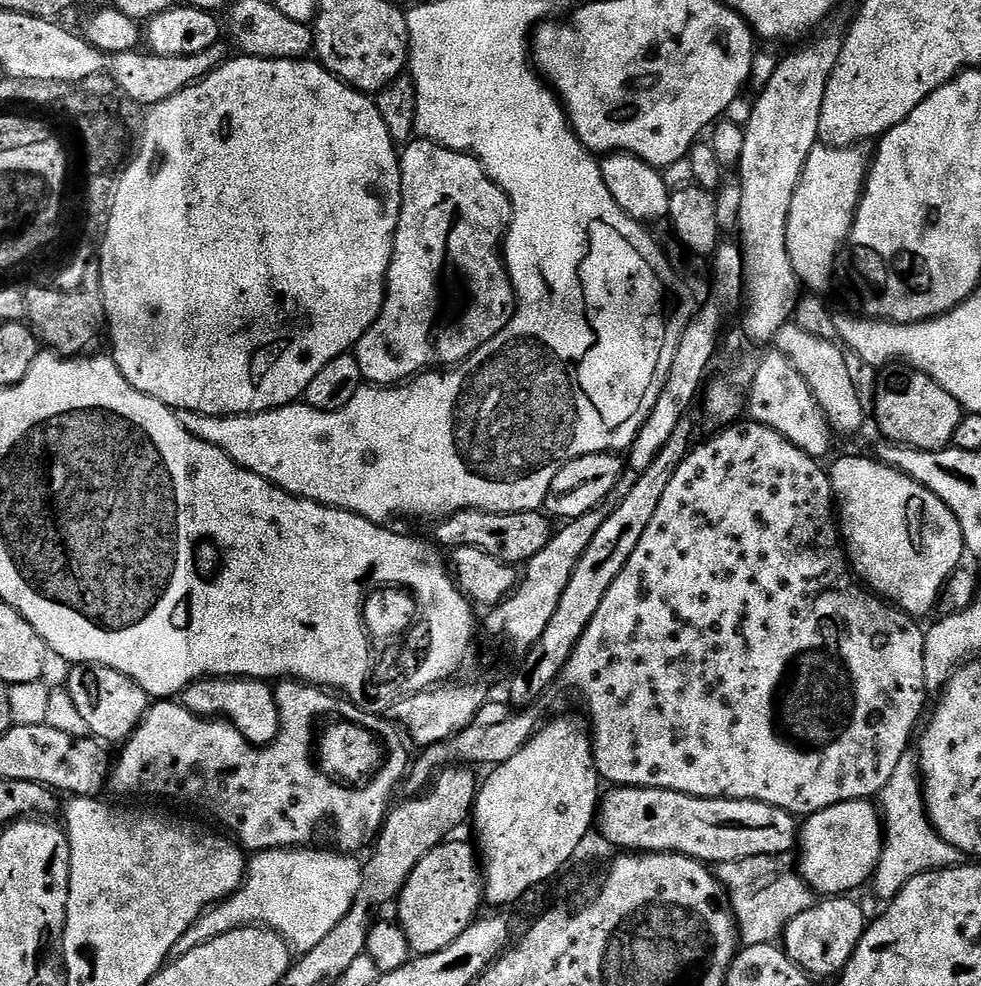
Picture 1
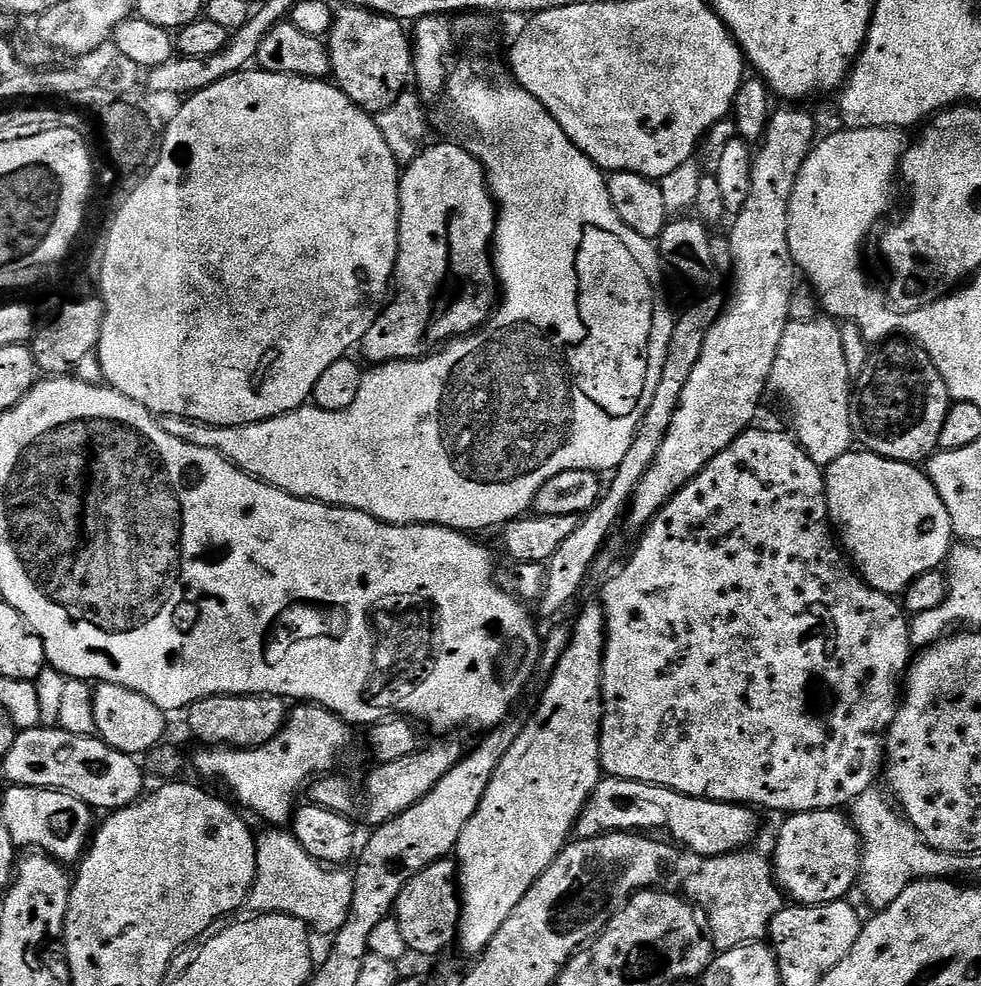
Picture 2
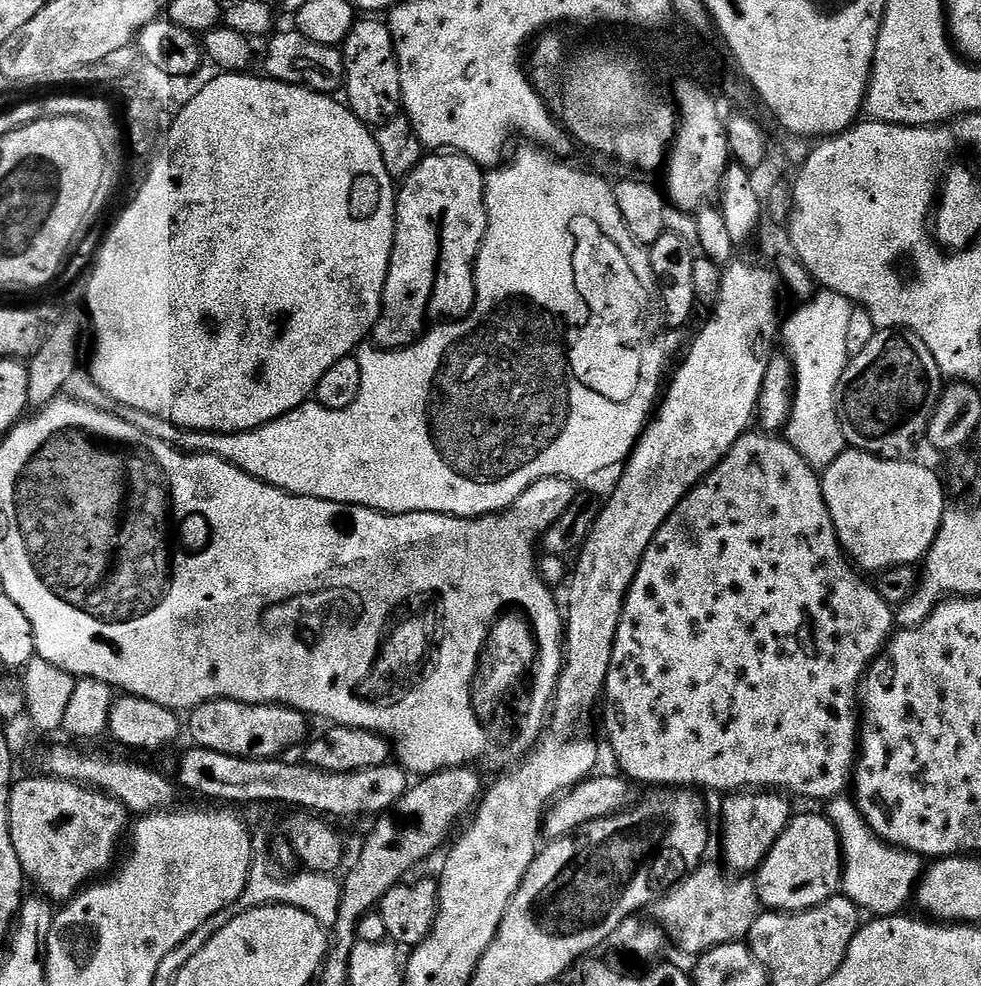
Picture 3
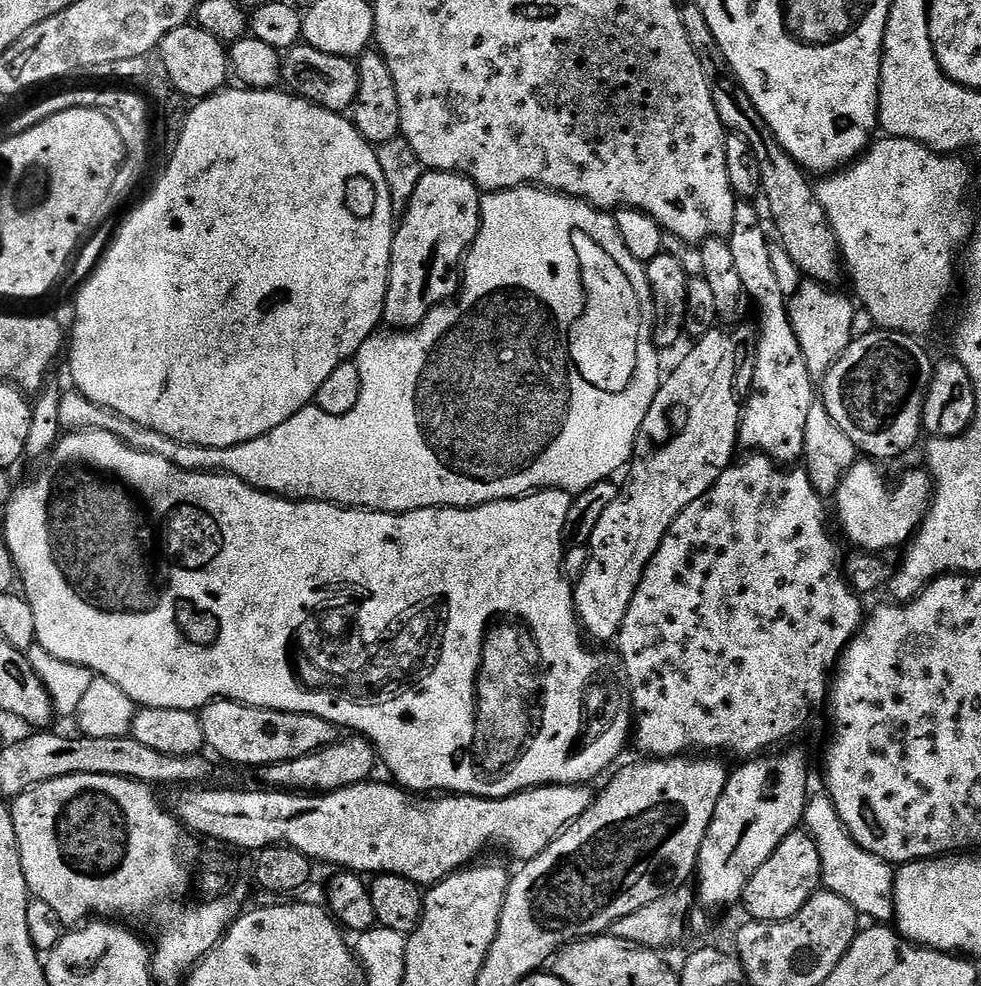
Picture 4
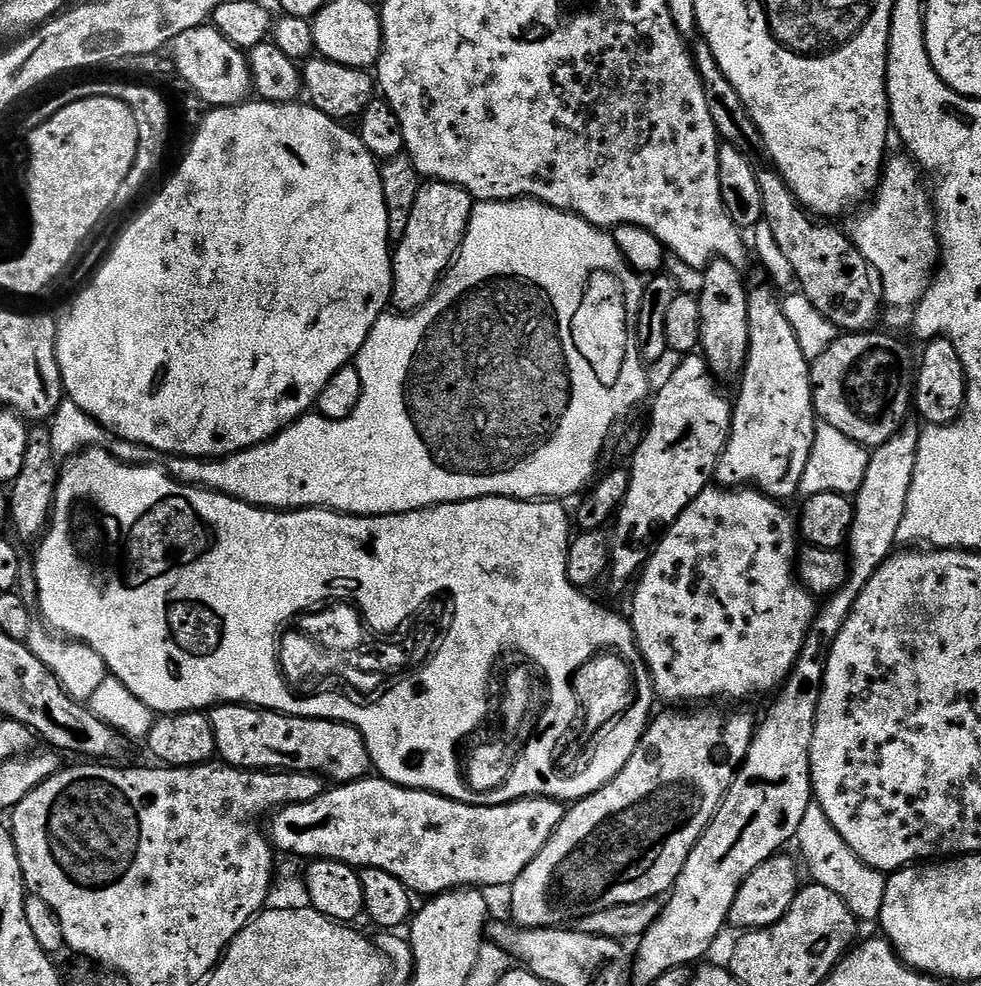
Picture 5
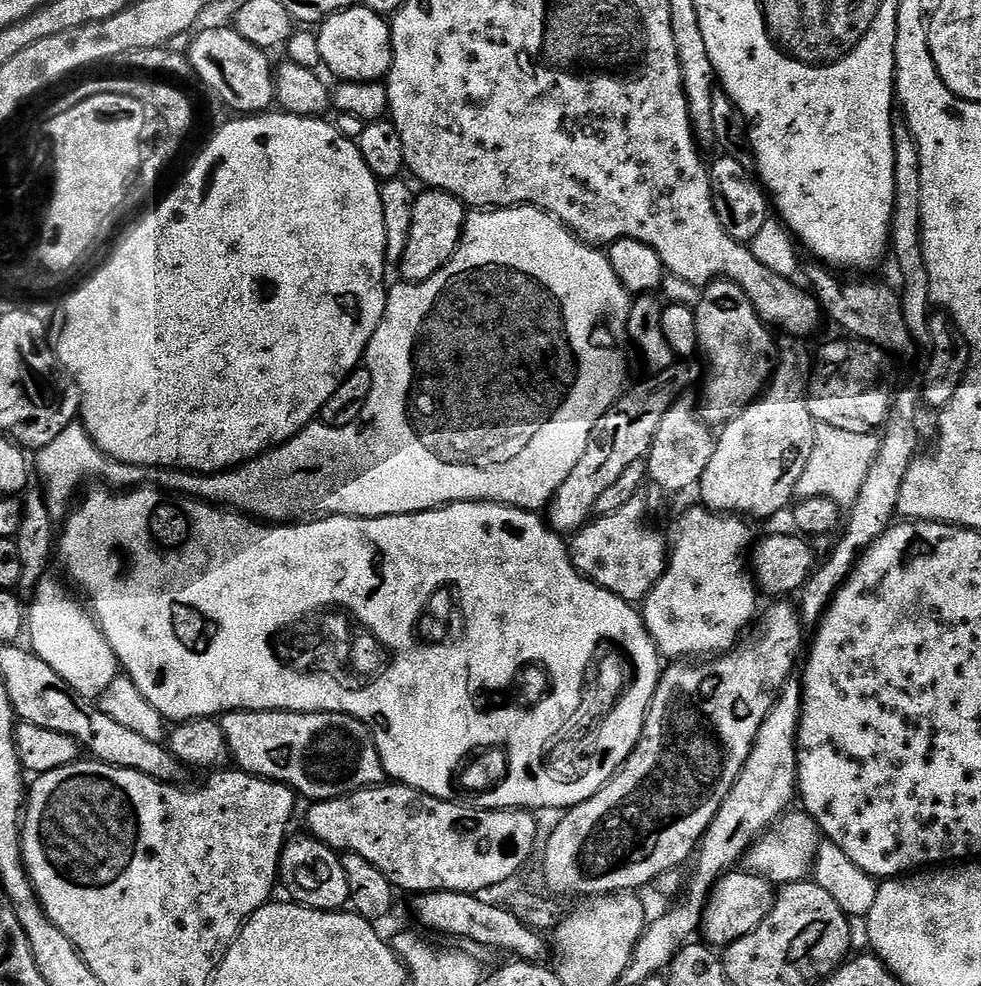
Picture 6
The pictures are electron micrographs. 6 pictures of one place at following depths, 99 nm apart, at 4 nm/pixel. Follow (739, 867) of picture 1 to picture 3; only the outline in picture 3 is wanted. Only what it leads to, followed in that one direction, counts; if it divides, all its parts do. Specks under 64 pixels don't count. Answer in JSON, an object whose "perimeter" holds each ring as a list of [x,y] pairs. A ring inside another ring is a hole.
{"perimeter":[[[705,862],[695,868],[688,877],[665,892],[654,908],[660,919],[657,920],[659,927],[671,939],[673,936],[677,946],[689,952],[692,958],[699,958],[718,946],[747,941],[762,911],[755,879],[737,878],[717,864]]]}

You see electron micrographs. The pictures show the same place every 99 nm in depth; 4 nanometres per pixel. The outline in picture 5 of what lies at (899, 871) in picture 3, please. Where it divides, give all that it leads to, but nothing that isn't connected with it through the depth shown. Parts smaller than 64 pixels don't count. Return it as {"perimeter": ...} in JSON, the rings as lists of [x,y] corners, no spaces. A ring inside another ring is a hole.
{"perimeter":[[[814,802],[806,810],[796,831],[795,843],[813,883],[822,885],[831,893],[838,895],[857,919],[864,921],[879,919],[887,884],[885,875],[858,859],[846,842],[842,841],[838,830],[830,826],[830,818],[826,818],[820,804]]]}

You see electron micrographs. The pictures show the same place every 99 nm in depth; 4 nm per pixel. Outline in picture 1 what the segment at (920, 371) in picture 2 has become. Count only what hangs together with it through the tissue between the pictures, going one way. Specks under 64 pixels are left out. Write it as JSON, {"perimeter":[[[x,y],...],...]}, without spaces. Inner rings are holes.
{"perimeter":[[[892,366],[879,373],[880,381],[876,384],[876,424],[885,437],[885,441],[899,444],[905,448],[917,448],[923,452],[942,452],[952,444],[954,430],[958,430],[962,419],[962,409],[958,401],[934,378],[922,374],[917,368]]]}

